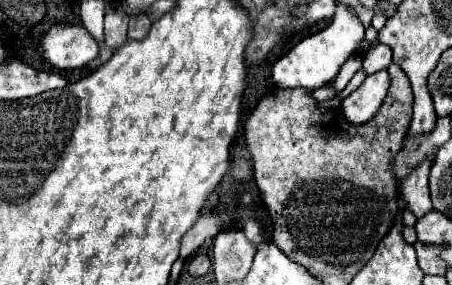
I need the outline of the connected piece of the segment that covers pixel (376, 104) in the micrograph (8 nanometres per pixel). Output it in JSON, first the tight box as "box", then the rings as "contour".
{"box":[342,71,390,125],"contour":[[[378,71],[374,75],[368,75],[364,83],[342,101],[344,117],[354,125],[368,123],[384,103],[388,89],[390,89],[388,71]]]}

